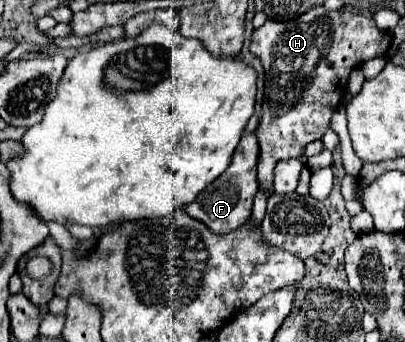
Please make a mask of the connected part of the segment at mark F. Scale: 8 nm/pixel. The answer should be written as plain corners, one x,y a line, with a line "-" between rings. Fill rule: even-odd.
244,134
240,144
234,150
234,158
228,166
228,170
218,176
192,204
186,204
184,210
194,220
202,220
202,224
208,226
208,230
214,230
214,234
226,234
236,230
238,226
244,226
252,214
252,202
258,192
256,182
256,166
258,166
258,140
256,134

